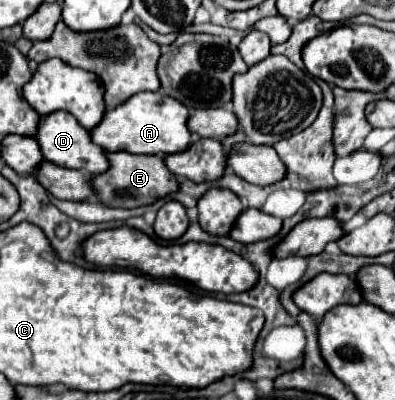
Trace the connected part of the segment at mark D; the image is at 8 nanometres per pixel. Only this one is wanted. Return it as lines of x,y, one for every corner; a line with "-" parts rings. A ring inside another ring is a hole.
56,112
56,116
44,116
44,128
40,128
40,136
36,136
36,140
44,152
44,158
62,168
74,168
90,176
98,176
106,172
110,166
104,148
94,144
90,132
82,128
74,116
68,116
68,112

